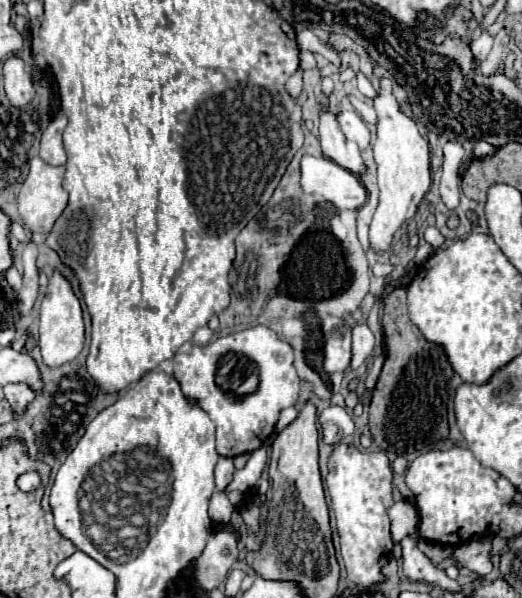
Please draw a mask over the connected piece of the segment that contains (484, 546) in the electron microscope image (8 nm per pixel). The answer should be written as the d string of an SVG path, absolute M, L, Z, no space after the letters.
M493 536L469 540L463 546L459 546L453 552L453 556L459 564L467 566L475 574L485 576L485 574L491 572L491 540L493 540Z

